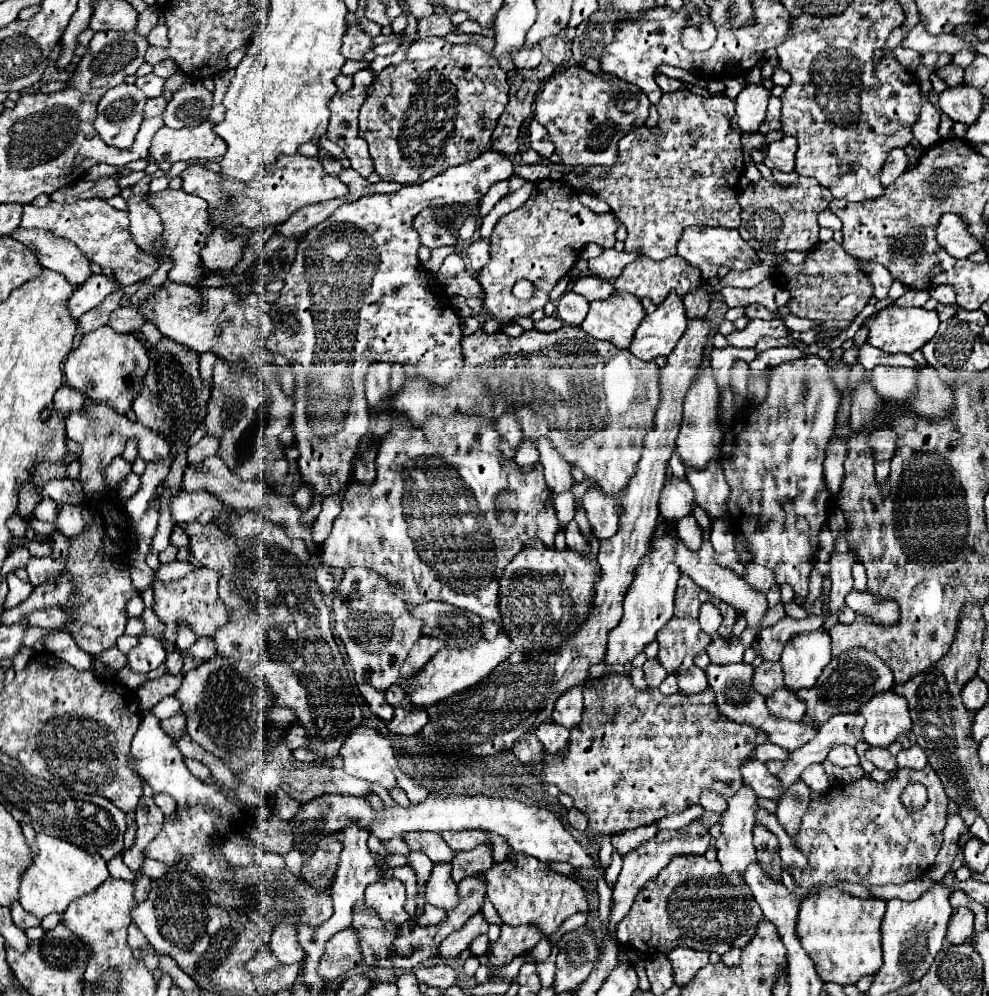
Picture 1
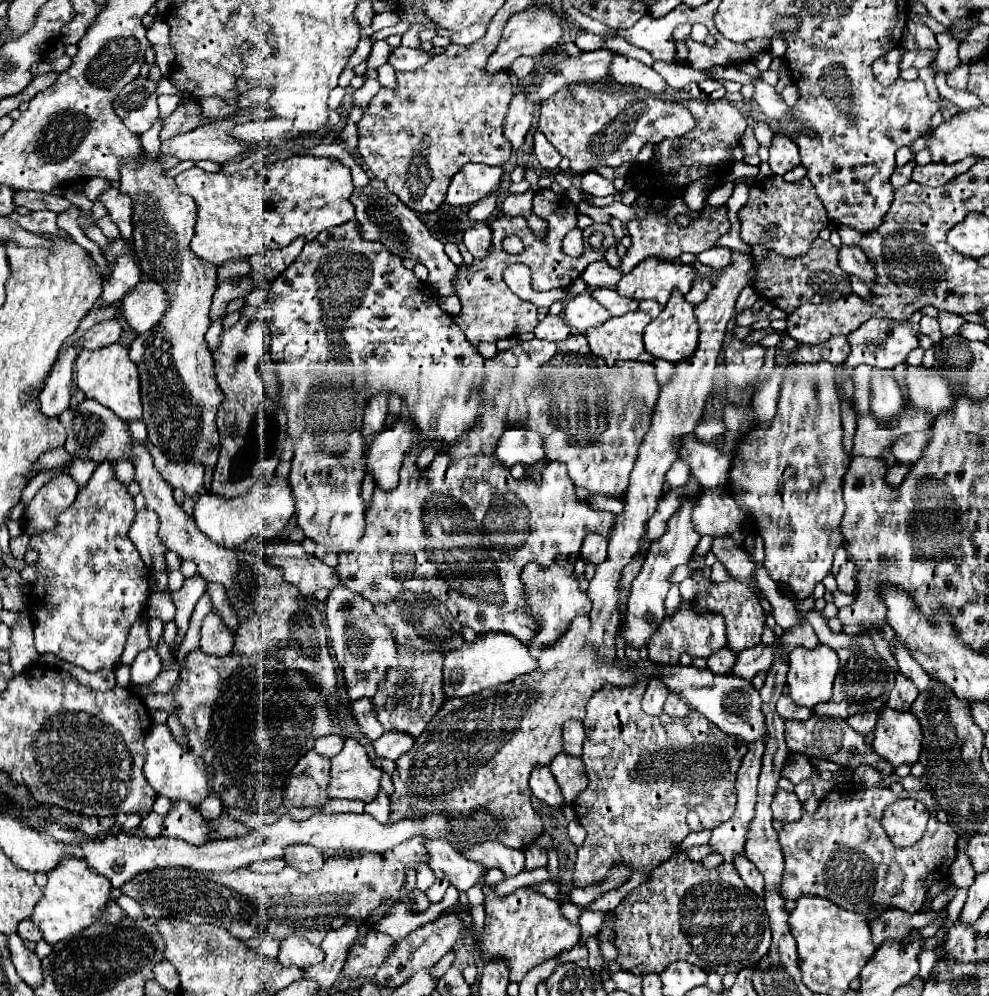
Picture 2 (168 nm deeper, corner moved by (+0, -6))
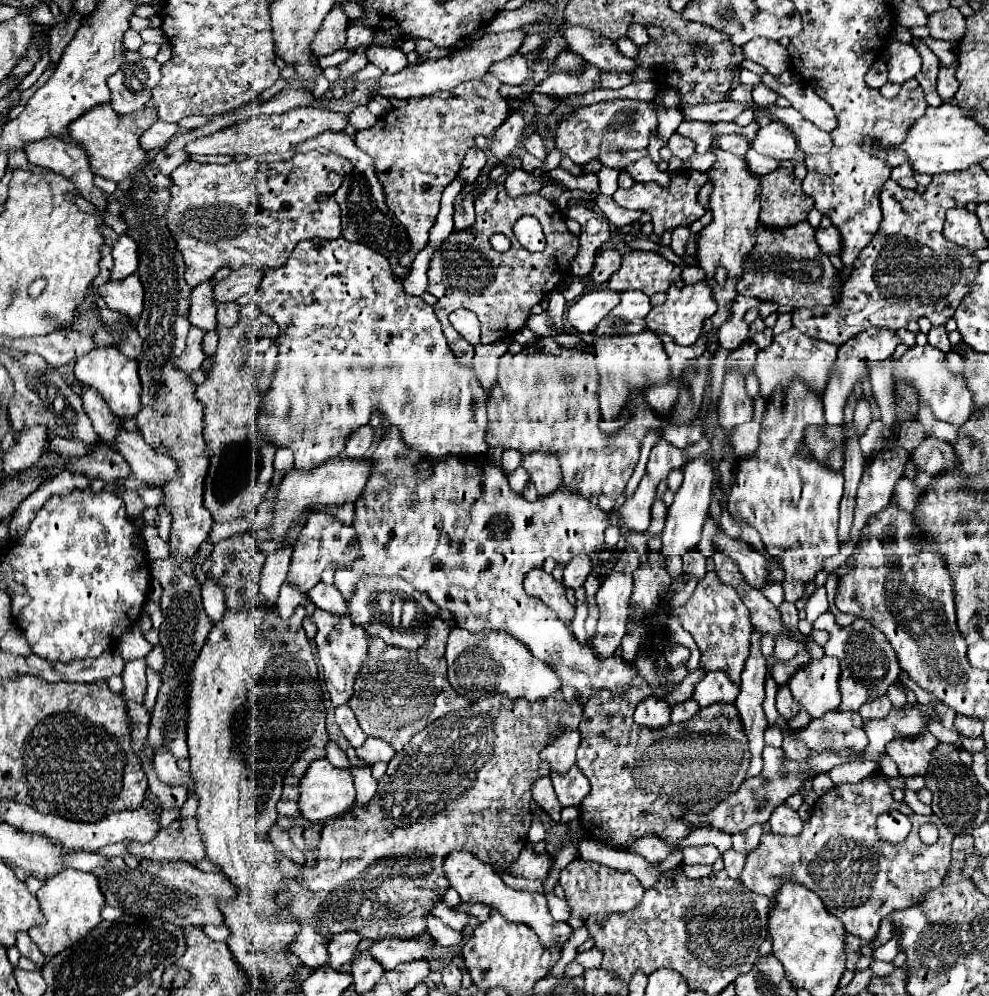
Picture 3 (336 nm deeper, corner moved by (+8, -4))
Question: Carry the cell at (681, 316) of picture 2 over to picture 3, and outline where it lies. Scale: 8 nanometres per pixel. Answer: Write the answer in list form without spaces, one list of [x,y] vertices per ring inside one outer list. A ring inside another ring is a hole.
[[[705,281],[699,285],[685,285],[683,289],[671,285],[667,291],[667,301],[659,307],[653,307],[651,313],[647,315],[647,325],[657,327],[655,329],[657,335],[667,335],[679,345],[693,345],[701,335],[701,323],[707,317],[711,317],[715,309],[717,307],[715,301],[711,299],[711,289],[707,287]]]

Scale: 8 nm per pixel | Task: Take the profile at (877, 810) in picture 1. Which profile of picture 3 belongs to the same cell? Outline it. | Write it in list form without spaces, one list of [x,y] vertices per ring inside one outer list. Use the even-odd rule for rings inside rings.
[[[871,775],[859,783],[835,785],[833,789],[829,789],[827,793],[823,793],[817,799],[811,819],[803,825],[803,831],[799,835],[789,837],[789,835],[765,833],[761,837],[759,849],[755,849],[755,853],[749,853],[749,857],[747,857],[741,881],[753,893],[769,897],[769,899],[773,899],[779,893],[779,889],[783,887],[783,883],[787,883],[787,881],[805,885],[807,889],[811,889],[813,893],[817,893],[823,899],[827,911],[833,913],[835,917],[839,917],[849,933],[859,935],[865,941],[871,941],[877,935],[877,929],[879,929],[879,923],[883,917],[887,917],[893,911],[909,909],[911,905],[915,905],[915,901],[919,901],[919,897],[925,891],[939,887],[939,883],[943,881],[943,877],[949,871],[951,841],[953,841],[955,833],[951,833],[945,825],[941,825],[939,841],[933,845],[925,845],[925,843],[921,843],[921,839],[917,835],[919,825],[925,821],[933,821],[931,815],[929,817],[917,815],[913,809],[909,809],[909,805],[905,801],[895,801],[891,797],[891,787],[885,783],[885,779],[881,775]],[[883,809],[901,809],[903,813],[909,813],[913,829],[905,843],[887,845],[877,837],[875,817],[879,813],[883,813]]]

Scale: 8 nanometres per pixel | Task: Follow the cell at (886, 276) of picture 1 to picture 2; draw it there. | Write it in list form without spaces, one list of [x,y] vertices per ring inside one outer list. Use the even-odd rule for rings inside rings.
[[[841,245],[841,249],[839,249],[839,265],[841,265],[841,269],[845,273],[859,275],[871,287],[871,281],[875,277],[873,265],[869,263],[869,259],[865,257],[865,253],[859,247]]]

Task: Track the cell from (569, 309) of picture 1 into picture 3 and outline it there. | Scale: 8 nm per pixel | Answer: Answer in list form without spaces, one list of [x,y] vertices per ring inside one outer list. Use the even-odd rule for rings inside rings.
[[[593,289],[583,293],[573,305],[567,309],[567,321],[581,333],[591,333],[599,321],[619,303],[619,293],[609,289]]]

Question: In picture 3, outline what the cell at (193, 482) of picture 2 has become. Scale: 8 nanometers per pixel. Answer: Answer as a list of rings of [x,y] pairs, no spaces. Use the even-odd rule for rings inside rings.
[[[121,431],[119,441],[115,441],[113,449],[119,449],[119,453],[123,453],[125,461],[131,465],[133,477],[141,483],[163,485],[175,477],[177,463],[147,445],[139,431]]]

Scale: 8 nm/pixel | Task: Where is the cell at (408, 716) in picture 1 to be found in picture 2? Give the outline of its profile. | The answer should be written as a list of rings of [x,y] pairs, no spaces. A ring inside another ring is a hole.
[[[389,731],[383,733],[377,741],[373,741],[373,749],[377,753],[377,757],[385,757],[385,759],[399,759],[405,751],[409,751],[413,747],[415,739],[407,733],[397,733],[397,731]]]

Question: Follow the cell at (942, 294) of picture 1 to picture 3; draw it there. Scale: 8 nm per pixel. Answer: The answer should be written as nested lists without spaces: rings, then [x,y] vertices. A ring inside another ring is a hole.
[[[943,325],[931,327],[931,331],[929,331],[927,337],[929,337],[929,343],[931,343],[931,345],[935,345],[935,347],[939,347],[939,349],[943,349],[943,351],[951,351],[951,343],[949,343],[949,339],[947,339],[947,331],[945,331]]]

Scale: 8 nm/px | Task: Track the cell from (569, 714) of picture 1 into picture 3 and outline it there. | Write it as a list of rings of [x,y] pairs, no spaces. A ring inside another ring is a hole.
[[[563,731],[557,735],[555,741],[551,741],[543,749],[543,759],[549,761],[553,771],[565,773],[575,763],[575,751],[579,747],[579,731]]]

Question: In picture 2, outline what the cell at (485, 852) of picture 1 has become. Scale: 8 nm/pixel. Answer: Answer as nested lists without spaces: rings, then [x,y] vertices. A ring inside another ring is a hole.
[[[455,887],[447,889],[445,899],[441,903],[435,903],[427,911],[417,913],[417,915],[413,915],[411,909],[405,903],[397,903],[395,907],[391,907],[389,915],[383,917],[379,923],[361,925],[357,939],[363,939],[363,935],[367,935],[367,931],[381,931],[381,933],[387,933],[387,935],[391,935],[393,939],[399,941],[399,939],[407,937],[415,927],[421,927],[427,921],[435,921],[445,909],[449,909],[453,905],[457,905],[457,889]]]

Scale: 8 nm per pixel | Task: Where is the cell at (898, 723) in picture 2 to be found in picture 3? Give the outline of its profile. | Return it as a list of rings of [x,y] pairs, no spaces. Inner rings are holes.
[[[925,731],[919,737],[897,737],[887,745],[887,755],[897,763],[899,773],[925,775],[929,769],[931,751],[937,747],[937,739]]]

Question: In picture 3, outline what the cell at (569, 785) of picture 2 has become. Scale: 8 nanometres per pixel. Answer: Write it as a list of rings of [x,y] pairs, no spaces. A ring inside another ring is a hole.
[[[573,765],[565,775],[561,773],[551,773],[549,775],[551,781],[553,781],[553,787],[555,787],[555,793],[557,793],[557,799],[563,807],[567,805],[573,805],[573,807],[579,807],[581,805],[581,799],[589,793],[589,781],[587,777],[583,775],[583,771]]]

